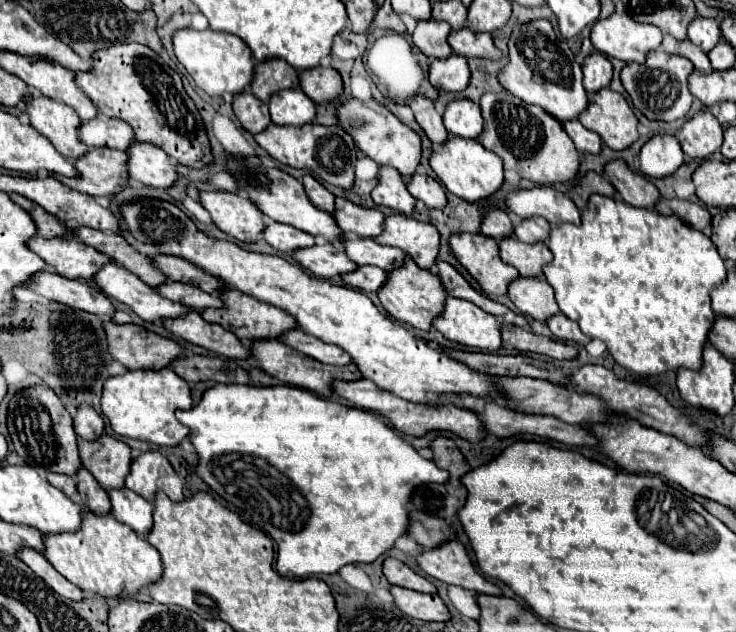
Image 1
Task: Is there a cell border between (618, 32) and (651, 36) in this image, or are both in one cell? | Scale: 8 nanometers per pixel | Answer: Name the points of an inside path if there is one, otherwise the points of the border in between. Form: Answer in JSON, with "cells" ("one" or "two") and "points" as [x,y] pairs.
{"cells":"one","points":[[642,32]]}

